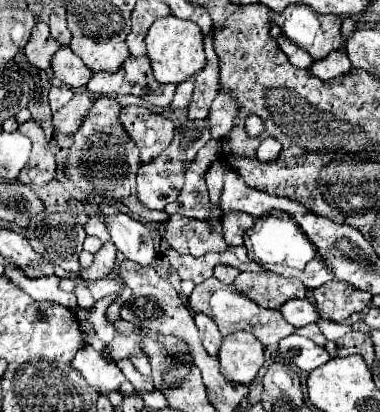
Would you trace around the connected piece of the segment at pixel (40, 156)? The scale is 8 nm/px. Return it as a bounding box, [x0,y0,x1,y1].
[18,119,56,185]

